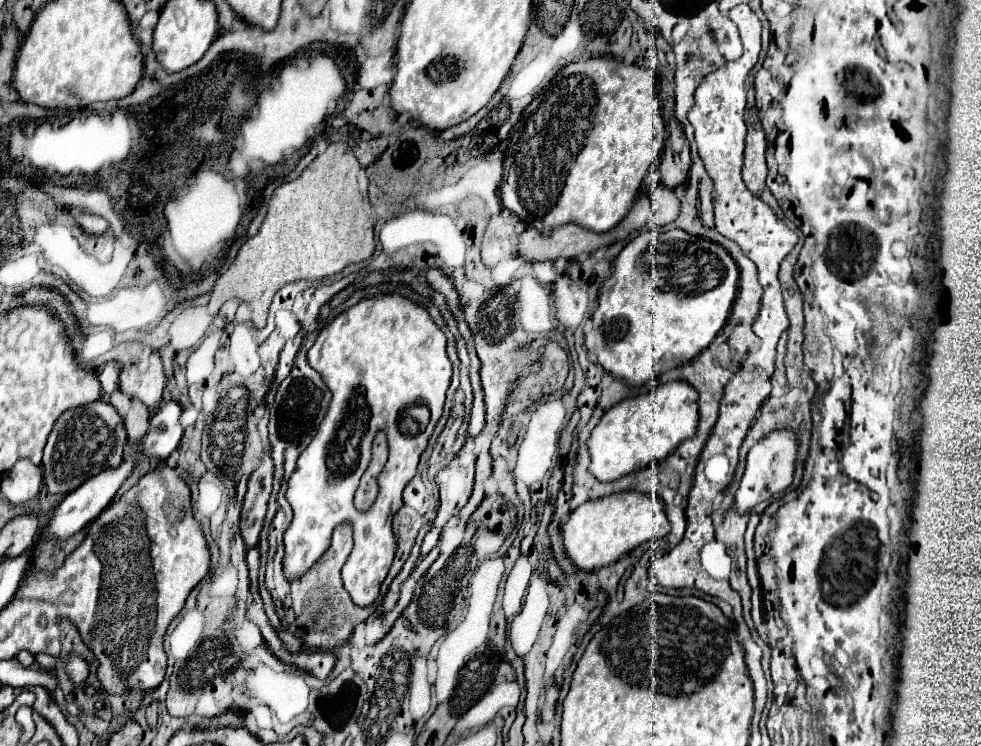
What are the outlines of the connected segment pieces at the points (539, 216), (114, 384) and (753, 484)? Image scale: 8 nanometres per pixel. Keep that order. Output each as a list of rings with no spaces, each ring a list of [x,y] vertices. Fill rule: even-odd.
[[[599,56],[565,66],[553,78],[553,84],[557,84],[557,94],[551,98],[549,88],[545,88],[543,96],[539,94],[533,104],[525,108],[519,122],[509,132],[503,168],[507,180],[501,184],[501,202],[525,224],[545,234],[567,222],[575,222],[593,232],[607,232],[633,208],[637,190],[665,144],[665,122],[653,72],[637,64],[625,66],[613,56]]]
[[[107,362],[103,366],[103,370],[99,372],[99,382],[101,382],[105,394],[111,394],[119,388],[119,370],[121,370],[119,362]]]
[[[781,430],[781,432],[771,432],[765,440],[755,444],[749,454],[747,454],[747,466],[745,474],[741,478],[741,484],[735,492],[733,498],[733,508],[737,514],[747,514],[753,510],[759,502],[771,500],[777,494],[781,494],[793,480],[793,468],[795,468],[795,458],[797,458],[797,440],[791,430]]]

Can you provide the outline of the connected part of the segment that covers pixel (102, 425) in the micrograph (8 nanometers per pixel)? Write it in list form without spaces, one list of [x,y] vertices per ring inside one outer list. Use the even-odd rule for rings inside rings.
[[[97,400],[63,412],[47,438],[41,462],[47,492],[69,494],[101,470],[119,466],[125,444],[127,434],[123,428],[123,420],[111,404]]]

